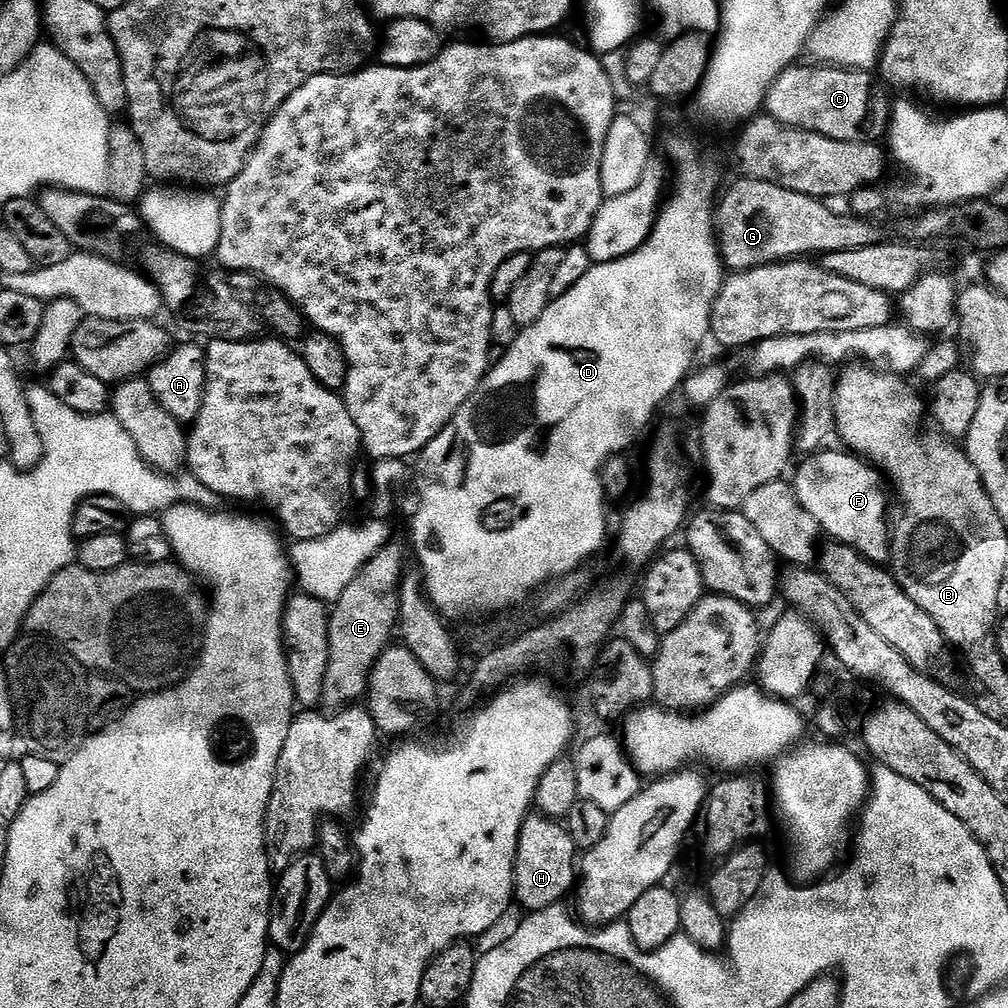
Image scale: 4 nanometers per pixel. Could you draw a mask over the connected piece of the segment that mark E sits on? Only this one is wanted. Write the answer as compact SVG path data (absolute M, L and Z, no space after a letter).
M388 544L372 560L365 563L363 569L354 578L346 590L331 605L328 618L328 661L326 662L326 678L322 686L322 704L328 710L343 710L355 705L356 700L368 691L368 679L376 660L389 647L392 632L397 631L398 617L400 614L400 593L398 591L404 572L404 552L396 545Z

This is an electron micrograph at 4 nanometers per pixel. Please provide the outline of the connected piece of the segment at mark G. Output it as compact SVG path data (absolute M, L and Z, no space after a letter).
M740 178L737 184L730 185L725 192L723 189L714 213L716 239L725 269L729 273L746 272L751 268L762 268L767 264L778 264L786 260L816 258L826 252L862 250L885 239L883 230L872 221L875 219L853 214L843 216L842 213L831 212L828 208L831 207L825 201L814 196L798 194L794 190L782 190L782 186L774 186L770 182Z

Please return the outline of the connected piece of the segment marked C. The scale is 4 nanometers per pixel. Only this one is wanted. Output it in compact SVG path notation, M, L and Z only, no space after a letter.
M831 66L800 67L788 68L768 87L768 97L764 100L767 115L774 117L780 124L814 134L822 134L826 138L834 138L838 142L874 144L885 139L890 123L890 99L888 100L887 96L889 93L881 87L872 72L854 72L847 68Z

